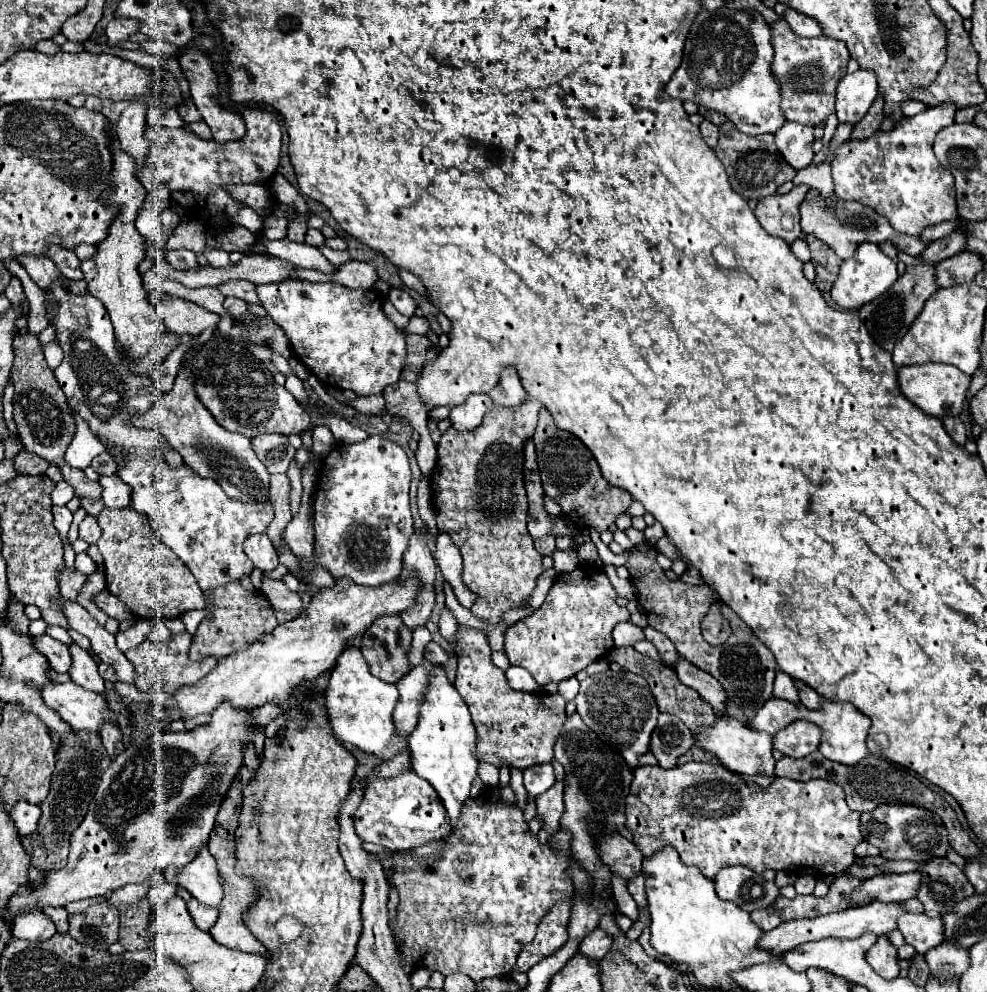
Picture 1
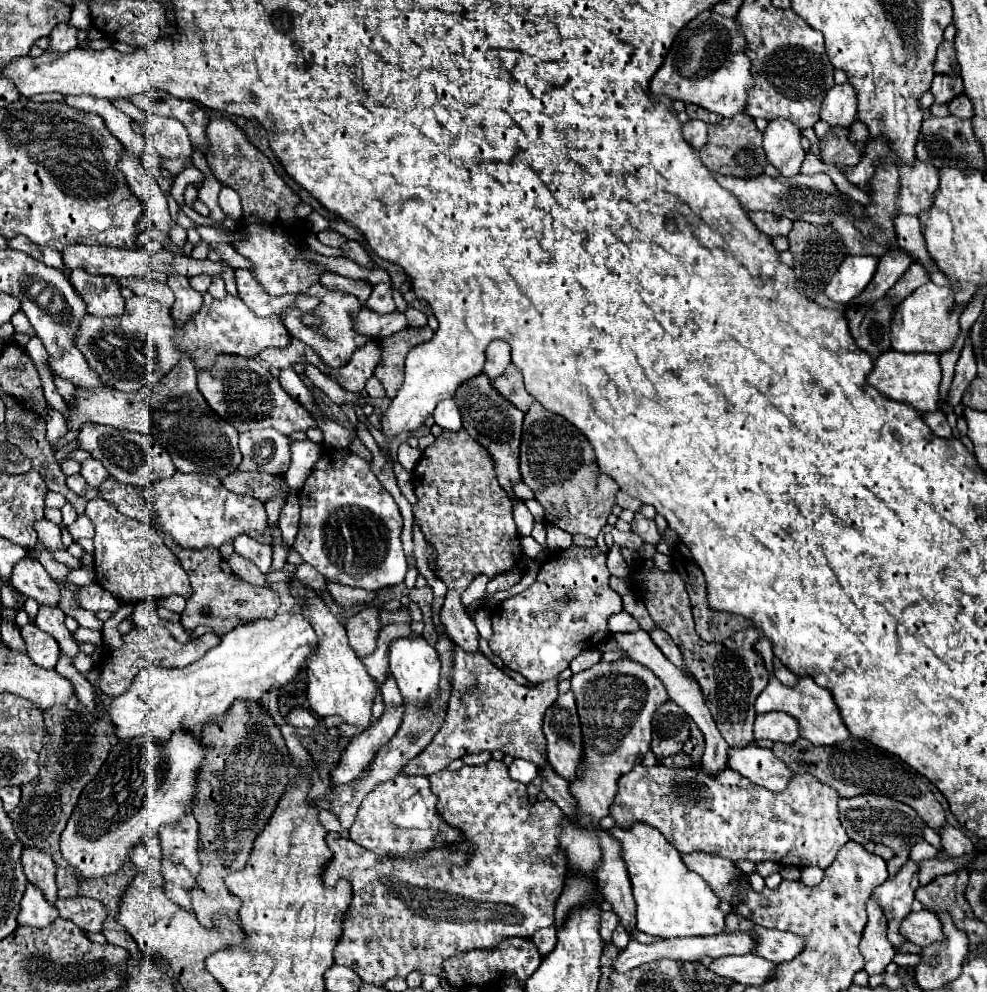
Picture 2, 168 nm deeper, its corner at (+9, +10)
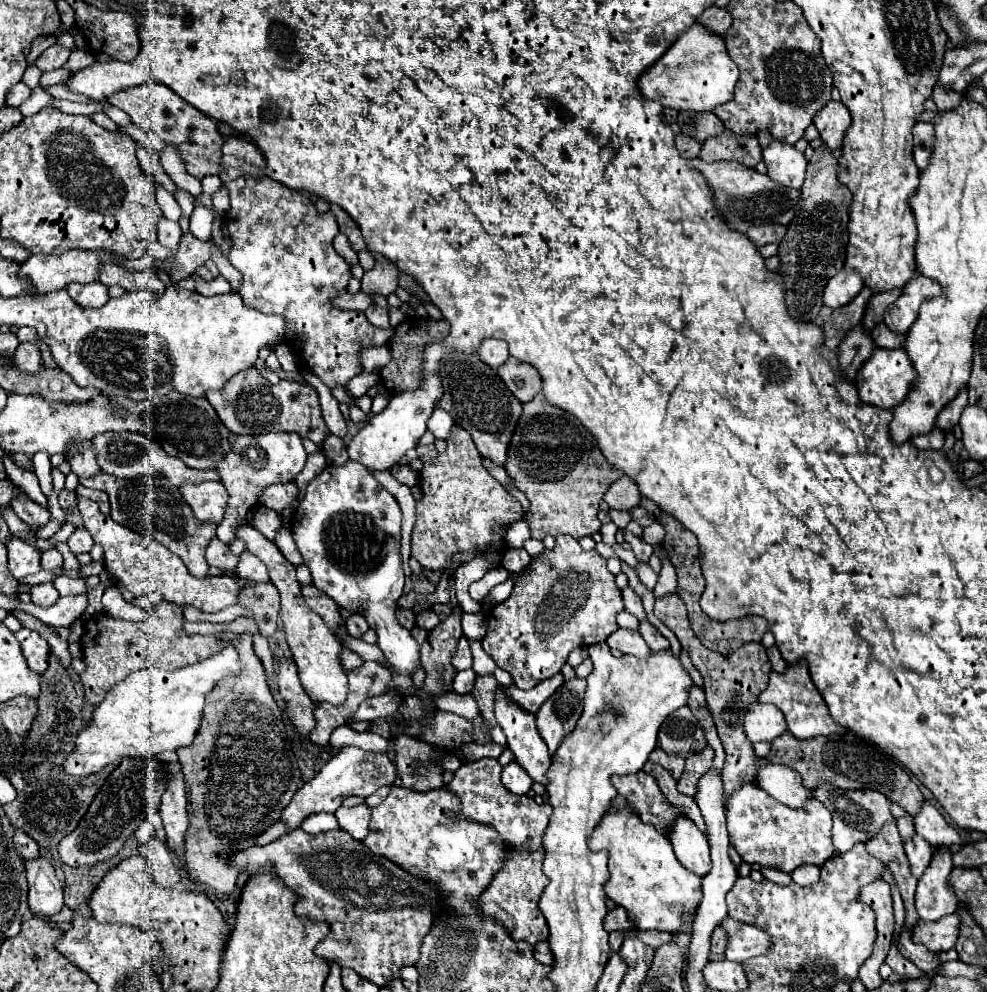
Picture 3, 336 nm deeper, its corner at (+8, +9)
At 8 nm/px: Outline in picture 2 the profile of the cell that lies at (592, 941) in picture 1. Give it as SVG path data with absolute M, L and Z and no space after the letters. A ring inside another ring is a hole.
M600 912L600 936L604 942L610 942L614 928L618 926L618 916L614 912Z

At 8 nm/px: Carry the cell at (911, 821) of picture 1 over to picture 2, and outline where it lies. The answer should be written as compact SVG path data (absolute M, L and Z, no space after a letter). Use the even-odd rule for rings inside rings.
M864 794L858 798L842 798L838 802L840 810L840 822L844 830L848 832L850 840L858 844L866 842L880 842L898 854L902 848L910 848L916 842L922 842L922 832L926 828L926 822L918 816L918 812L894 798L888 796L876 796L876 794Z

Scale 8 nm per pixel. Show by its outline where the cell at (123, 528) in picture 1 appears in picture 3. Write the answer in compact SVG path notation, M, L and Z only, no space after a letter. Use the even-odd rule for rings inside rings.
M77 497L77 507L81 511L85 529L91 533L93 541L101 543L105 549L105 557L103 557L105 567L113 573L115 581L121 583L125 589L129 589L135 597L141 597L147 593L159 593L159 595L163 595L163 599L177 603L179 607L191 605L205 613L217 613L217 611L237 603L237 595L239 595L241 587L235 583L235 579L231 575L219 575L219 577L211 577L211 579L195 579L175 553L171 553L167 547L163 547L155 539L139 535L139 533L115 523L111 517L105 517L97 509L95 501Z

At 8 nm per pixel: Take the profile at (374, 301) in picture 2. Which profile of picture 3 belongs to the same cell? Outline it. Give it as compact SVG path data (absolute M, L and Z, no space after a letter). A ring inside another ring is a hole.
M371 305L367 311L365 311L365 317L367 321L373 325L373 327L379 327L379 329L389 329L389 315L385 309L381 309L379 305Z

